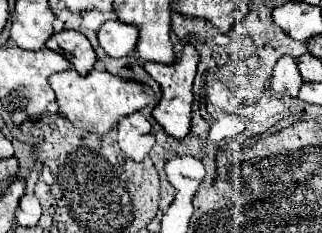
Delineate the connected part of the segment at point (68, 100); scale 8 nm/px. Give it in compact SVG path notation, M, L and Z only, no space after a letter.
M74 69L56 73L50 77L50 87L56 93L56 103L60 105L60 111L72 121L72 125L98 135L106 135L110 129L116 127L122 117L144 109L152 101L144 85L96 69L90 71L86 77L80 77Z

